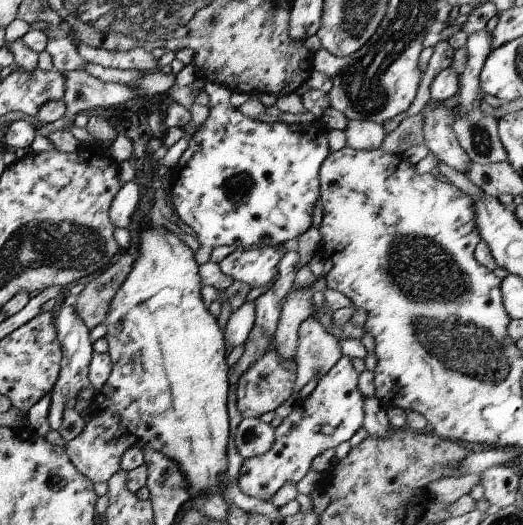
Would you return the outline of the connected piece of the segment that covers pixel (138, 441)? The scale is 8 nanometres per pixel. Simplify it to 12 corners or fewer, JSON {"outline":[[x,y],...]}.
{"outline":[[140,226],[103,322],[113,367],[65,444],[104,482],[228,470],[224,336],[194,252]]}

